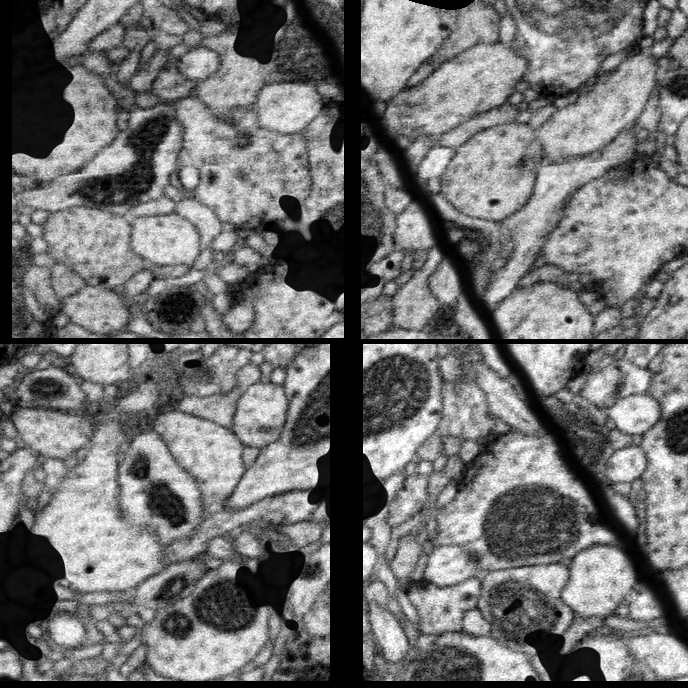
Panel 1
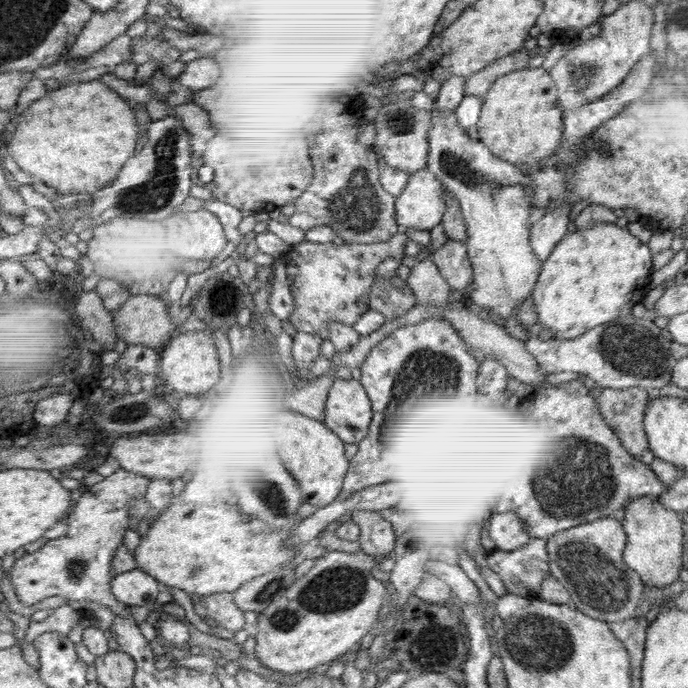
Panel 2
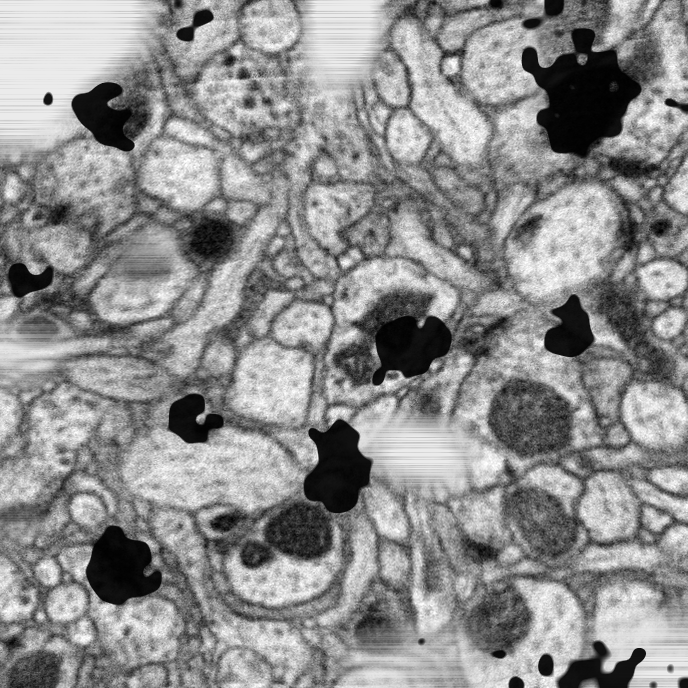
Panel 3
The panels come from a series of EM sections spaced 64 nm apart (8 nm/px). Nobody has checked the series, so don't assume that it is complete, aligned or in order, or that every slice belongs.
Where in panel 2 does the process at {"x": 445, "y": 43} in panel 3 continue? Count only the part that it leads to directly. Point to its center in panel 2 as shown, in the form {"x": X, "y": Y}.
{"x": 479, "y": 86}

